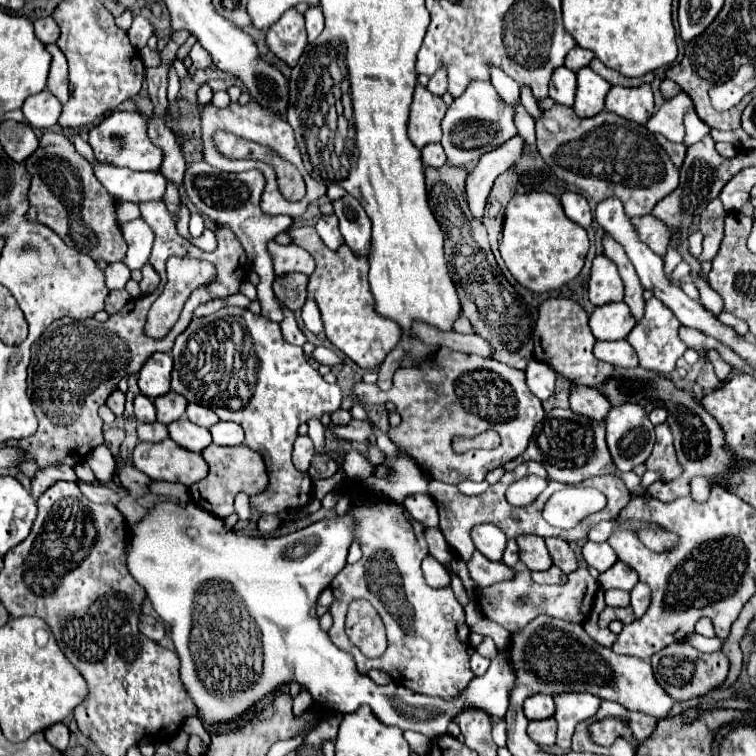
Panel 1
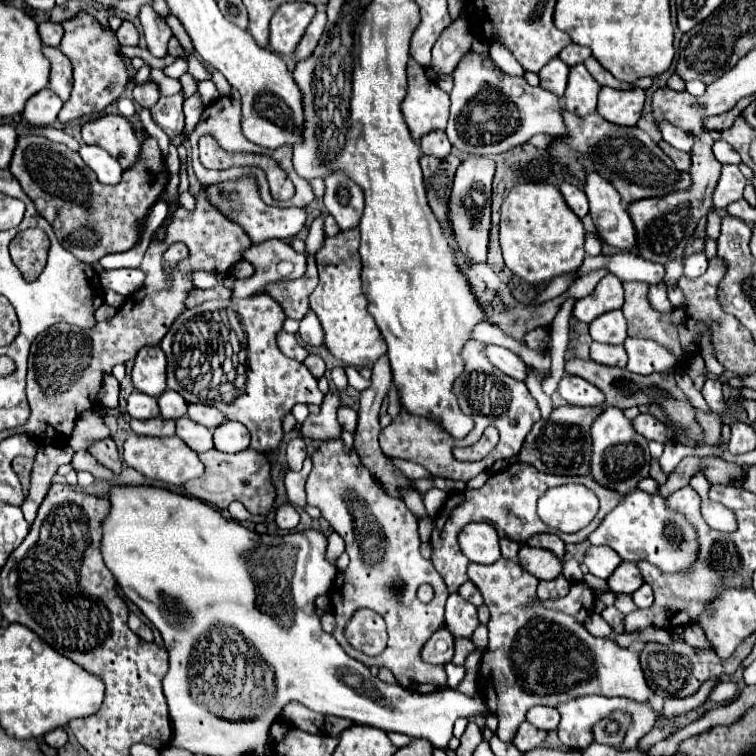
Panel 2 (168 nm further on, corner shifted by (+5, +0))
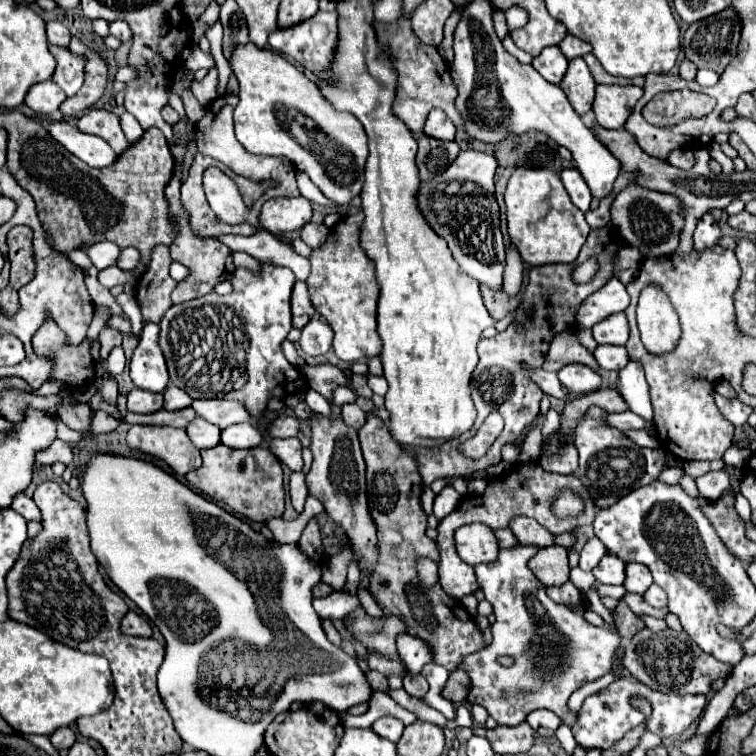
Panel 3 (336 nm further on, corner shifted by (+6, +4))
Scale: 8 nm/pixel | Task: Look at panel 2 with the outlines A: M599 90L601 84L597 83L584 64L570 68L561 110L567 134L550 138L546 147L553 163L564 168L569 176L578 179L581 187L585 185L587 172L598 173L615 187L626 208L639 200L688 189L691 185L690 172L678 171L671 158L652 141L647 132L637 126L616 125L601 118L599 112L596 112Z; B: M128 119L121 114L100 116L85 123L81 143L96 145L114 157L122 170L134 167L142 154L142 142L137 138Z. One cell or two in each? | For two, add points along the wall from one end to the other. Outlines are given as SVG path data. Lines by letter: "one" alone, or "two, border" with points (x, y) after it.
A: two, border (563, 106), (566, 110), (579, 116), (595, 112)
B: one

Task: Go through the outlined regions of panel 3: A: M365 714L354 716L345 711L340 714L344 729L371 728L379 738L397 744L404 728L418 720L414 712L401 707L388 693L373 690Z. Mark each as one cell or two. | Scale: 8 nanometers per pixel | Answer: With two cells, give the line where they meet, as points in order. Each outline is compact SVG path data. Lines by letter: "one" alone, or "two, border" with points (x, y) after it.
A: two, border (405, 726), (395, 716), (382, 715), (370, 725), (371, 727)

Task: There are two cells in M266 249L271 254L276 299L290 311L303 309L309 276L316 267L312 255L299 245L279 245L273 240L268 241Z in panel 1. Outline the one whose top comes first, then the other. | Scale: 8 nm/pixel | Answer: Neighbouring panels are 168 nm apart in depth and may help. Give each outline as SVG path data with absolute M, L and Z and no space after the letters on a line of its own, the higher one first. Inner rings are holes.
M268 241L268 252L271 254L273 271L275 277L283 277L292 273L312 275L315 271L315 262L308 253L296 244L279 245L276 241Z
M292 273L283 277L275 277L273 291L276 299L290 311L303 309L307 300L307 285L309 276L302 273Z

